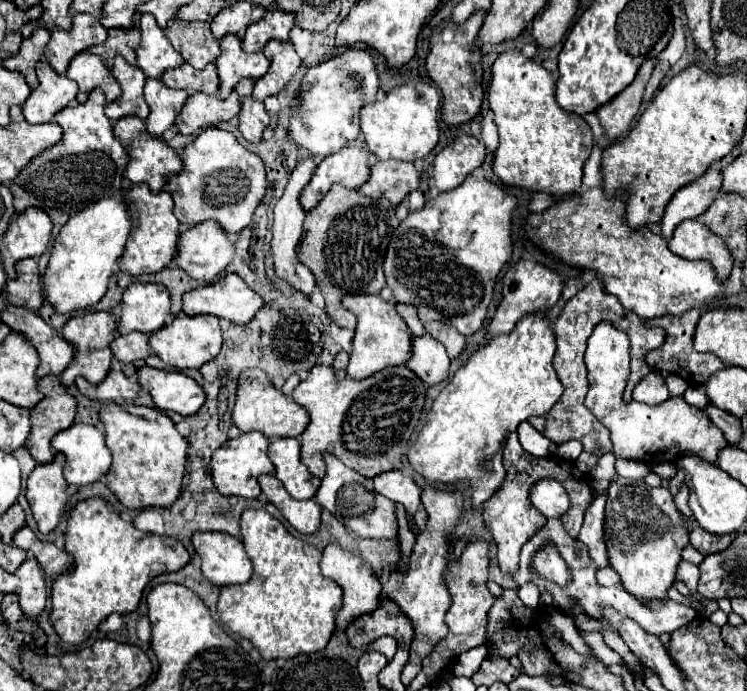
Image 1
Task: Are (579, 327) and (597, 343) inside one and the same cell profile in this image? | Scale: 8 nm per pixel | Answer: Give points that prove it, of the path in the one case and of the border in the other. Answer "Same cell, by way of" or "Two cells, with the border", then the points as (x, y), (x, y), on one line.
Two cells, with the border (589, 382), (585, 365), (587, 341), (592, 335), (594, 328), (600, 322), (607, 320), (618, 330), (625, 332), (629, 338), (629, 351)

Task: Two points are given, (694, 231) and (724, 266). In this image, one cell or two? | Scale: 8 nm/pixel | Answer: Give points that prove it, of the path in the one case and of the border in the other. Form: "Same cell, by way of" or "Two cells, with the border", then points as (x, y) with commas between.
Same cell, by way of (703, 251)

